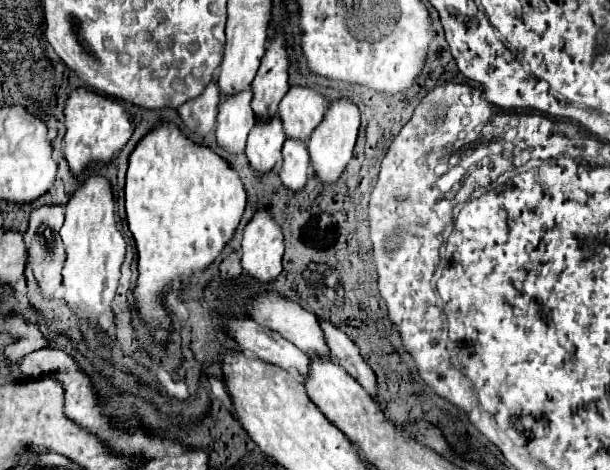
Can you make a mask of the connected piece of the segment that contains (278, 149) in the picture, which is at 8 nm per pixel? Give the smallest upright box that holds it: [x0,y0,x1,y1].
[246,117,286,173]

